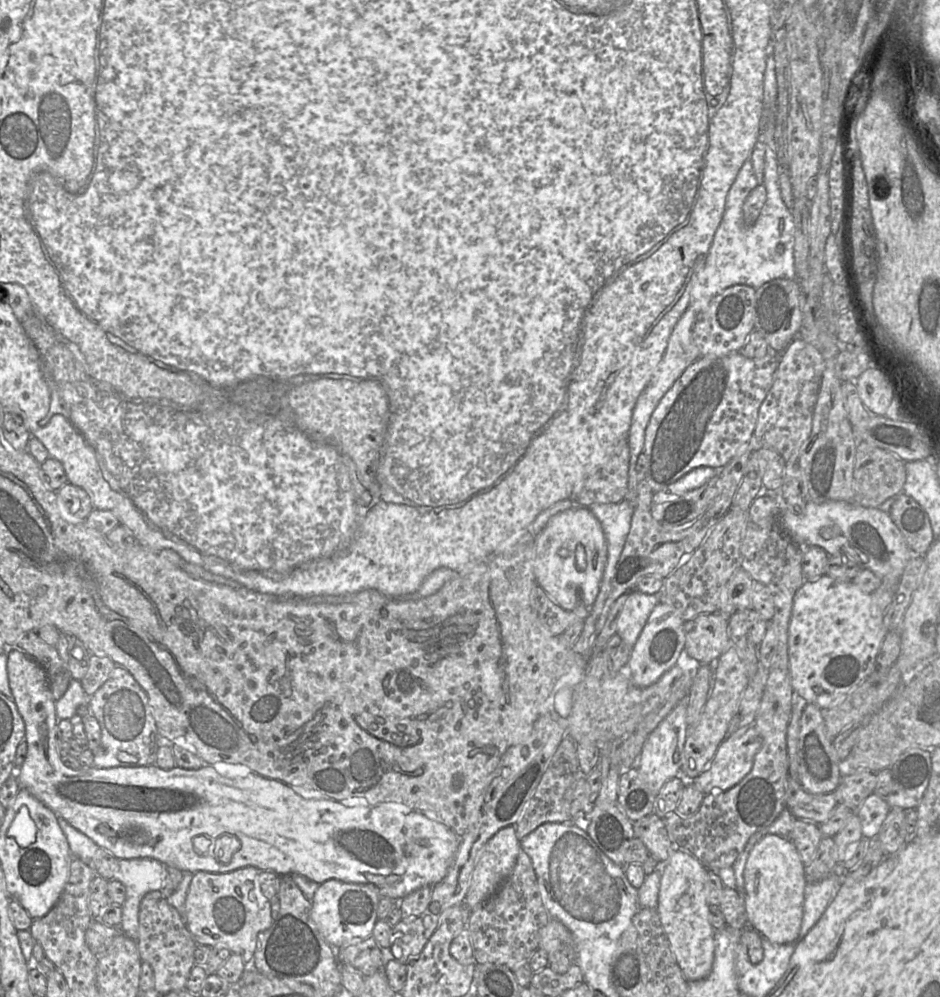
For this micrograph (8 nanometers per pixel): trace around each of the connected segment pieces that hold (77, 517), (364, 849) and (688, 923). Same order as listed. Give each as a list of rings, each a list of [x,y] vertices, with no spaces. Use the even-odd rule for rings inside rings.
[[[67,483],[56,493],[59,513],[68,522],[85,522],[87,516],[94,510],[88,493],[79,486]]]
[[[15,648],[7,649],[7,659],[9,686],[12,691],[13,701],[25,724],[24,740],[28,747],[23,765],[21,768],[16,768],[17,772],[15,778],[18,779],[20,788],[25,788],[36,799],[49,807],[57,817],[65,819],[71,826],[88,836],[99,847],[110,852],[118,859],[152,858],[160,861],[165,866],[175,867],[182,872],[189,873],[198,871],[226,873],[246,866],[253,866],[260,870],[275,872],[278,876],[302,875],[319,885],[329,879],[336,879],[346,883],[371,884],[378,889],[381,897],[388,897],[400,901],[423,886],[434,886],[440,882],[445,877],[457,852],[460,837],[442,823],[431,820],[426,815],[417,813],[417,811],[409,812],[409,815],[404,815],[404,810],[402,810],[402,812],[395,812],[395,817],[392,818],[392,815],[380,813],[379,807],[368,807],[363,805],[346,807],[333,799],[308,800],[297,795],[290,786],[255,773],[251,773],[243,778],[226,778],[220,775],[211,765],[204,765],[199,769],[186,769],[178,766],[171,769],[161,769],[156,764],[137,767],[118,766],[98,768],[91,766],[71,769],[63,764],[57,752],[56,726],[58,717],[55,710],[56,700],[54,700],[52,696],[44,669],[31,657]],[[223,834],[234,835],[240,841],[240,848],[235,852],[231,861],[226,864],[219,862],[214,857],[215,841]]]
[[[674,848],[661,866],[661,882],[656,910],[670,949],[687,981],[701,980],[711,973],[714,961],[714,932],[709,922],[705,884],[709,870],[691,854]]]

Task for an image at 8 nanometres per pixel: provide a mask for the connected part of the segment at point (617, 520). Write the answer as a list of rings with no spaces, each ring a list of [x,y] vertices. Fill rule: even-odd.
[[[622,500],[610,504],[593,504],[587,508],[600,522],[607,542],[607,561],[599,593],[590,608],[590,615],[594,619],[598,619],[609,595],[615,566],[630,530],[635,500]]]

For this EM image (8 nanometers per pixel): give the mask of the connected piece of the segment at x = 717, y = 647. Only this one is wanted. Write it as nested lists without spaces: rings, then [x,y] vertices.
[[[701,614],[684,622],[687,654],[701,664],[717,662],[730,644],[727,618],[721,614]]]

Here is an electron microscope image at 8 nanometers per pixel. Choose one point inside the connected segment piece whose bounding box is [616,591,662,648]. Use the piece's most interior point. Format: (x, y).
(637, 608)

